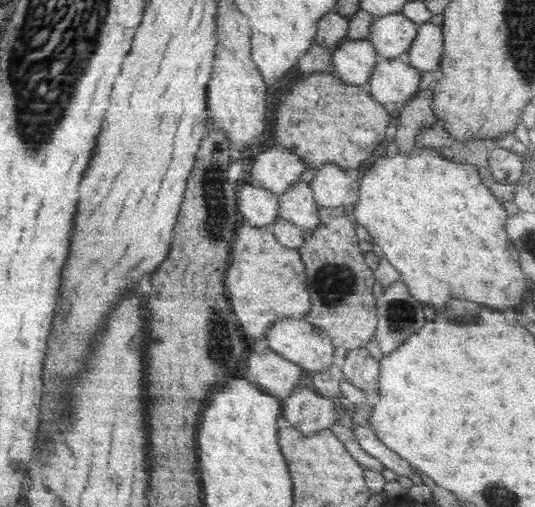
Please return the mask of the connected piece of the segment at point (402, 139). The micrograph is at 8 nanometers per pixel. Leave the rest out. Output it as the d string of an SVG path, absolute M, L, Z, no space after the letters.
M434 88L420 91L408 103L399 119L397 132L397 145L400 152L414 153L417 137L433 125L439 125L440 119L434 112Z

